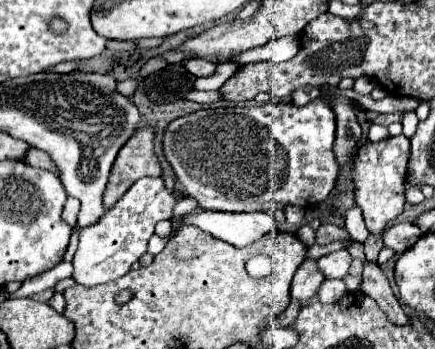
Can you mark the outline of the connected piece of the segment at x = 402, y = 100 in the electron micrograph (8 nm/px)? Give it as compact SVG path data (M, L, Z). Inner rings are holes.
M323 87L325 91L335 91L335 93L343 93L343 95L347 95L347 97L351 97L353 101L359 101L361 103L361 107L365 107L365 109L369 109L369 111L377 111L377 113L391 113L391 111L401 111L401 109L407 109L407 107L411 107L411 109L417 109L417 105L419 105L419 99L413 99L413 97L395 97L395 95L387 95L387 97L383 97L383 99L379 99L379 101L373 101L369 95L365 95L365 97L357 97L357 93L353 93L353 89L347 89L347 91L341 91L339 87Z

